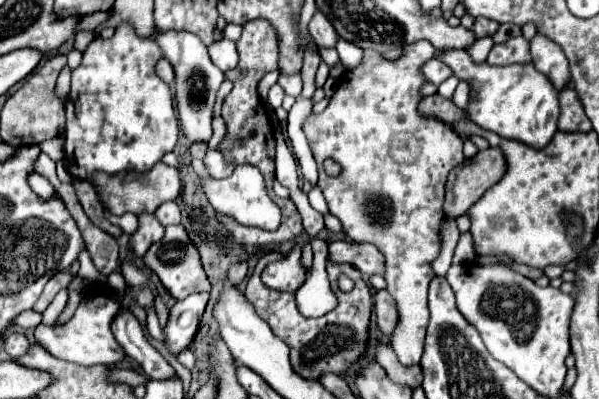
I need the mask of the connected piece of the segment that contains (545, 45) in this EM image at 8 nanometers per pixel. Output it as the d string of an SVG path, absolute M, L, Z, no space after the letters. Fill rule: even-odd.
M535 35L535 39L531 41L531 55L533 55L533 67L543 75L547 75L547 79L553 83L557 91L569 85L571 71L567 57L559 45L551 43L551 39L543 35Z

